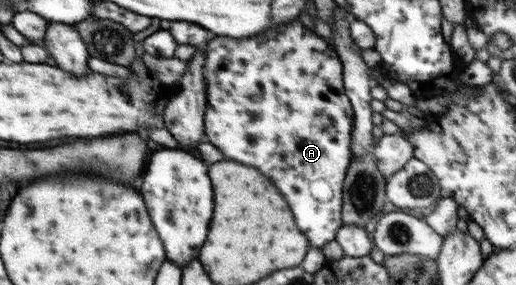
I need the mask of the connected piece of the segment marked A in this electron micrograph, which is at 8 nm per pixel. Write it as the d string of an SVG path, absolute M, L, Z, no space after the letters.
M301 21L287 22L287 26L277 26L271 30L263 30L263 34L257 34L255 38L234 39L223 36L212 36L207 42L205 49L205 63L203 63L203 74L206 90L206 111L204 114L204 136L205 140L214 144L227 158L255 166L261 174L264 174L285 196L295 222L299 230L307 236L311 247L323 248L325 244L336 240L336 234L342 224L342 192L343 183L351 165L352 156L352 130L354 130L354 112L352 104L347 98L344 90L344 76L342 73L342 63L338 58L335 48L327 44L323 38L306 28Z

